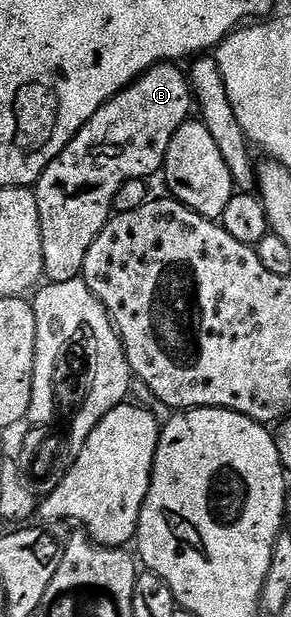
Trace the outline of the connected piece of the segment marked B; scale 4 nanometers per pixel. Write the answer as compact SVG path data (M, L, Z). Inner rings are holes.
M176 64L157 65L142 73L105 104L89 122L67 143L67 147L41 173L35 192L39 203L39 223L43 239L43 274L46 282L67 283L81 277L87 251L103 231L114 212L113 200L128 181L136 177L160 174L165 168L167 147L177 128L191 117L191 86L189 78Z

